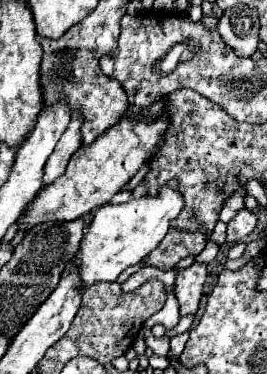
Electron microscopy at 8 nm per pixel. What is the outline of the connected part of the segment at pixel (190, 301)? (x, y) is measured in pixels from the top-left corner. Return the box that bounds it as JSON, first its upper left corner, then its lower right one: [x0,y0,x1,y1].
[176,263,206,315]

